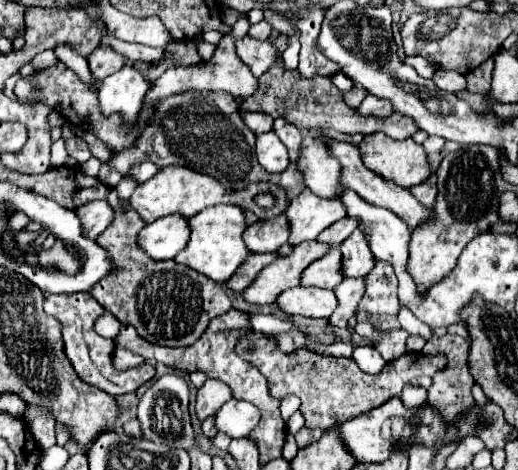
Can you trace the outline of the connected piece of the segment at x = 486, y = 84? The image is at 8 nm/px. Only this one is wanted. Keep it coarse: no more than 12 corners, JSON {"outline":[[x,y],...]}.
{"outline":[[494,60],[466,74],[468,92],[486,94],[492,82]]}

